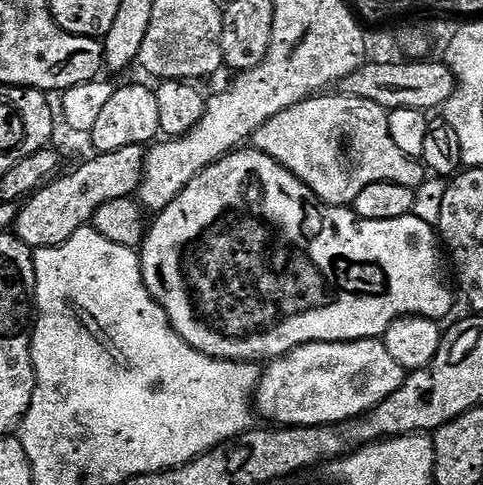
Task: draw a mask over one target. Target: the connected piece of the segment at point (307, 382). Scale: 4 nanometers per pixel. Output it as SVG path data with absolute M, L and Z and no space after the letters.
M382 340L369 341L314 341L308 345L297 347L283 357L277 357L266 366L265 372L260 376L259 388L253 398L257 406L257 413L268 417L268 422L279 427L292 425L336 425L354 417L368 413L377 407L393 391L403 385L405 370L401 363L393 360L393 355L383 345Z

